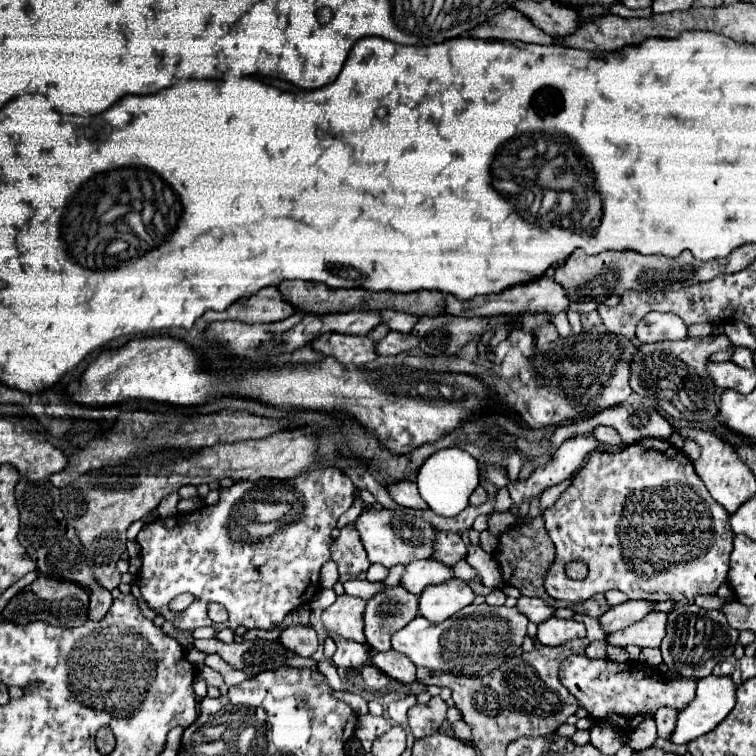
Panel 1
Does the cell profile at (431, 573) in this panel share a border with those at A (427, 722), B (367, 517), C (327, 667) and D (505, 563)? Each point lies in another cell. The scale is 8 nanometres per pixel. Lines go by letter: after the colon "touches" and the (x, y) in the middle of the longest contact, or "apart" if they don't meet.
A: apart
B: touches (419, 559)
C: apart
D: apart

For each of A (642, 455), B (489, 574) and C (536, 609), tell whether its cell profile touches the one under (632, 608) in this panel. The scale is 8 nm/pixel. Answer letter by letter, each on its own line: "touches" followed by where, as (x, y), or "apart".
A: touches (642, 599)
B: apart
C: apart

